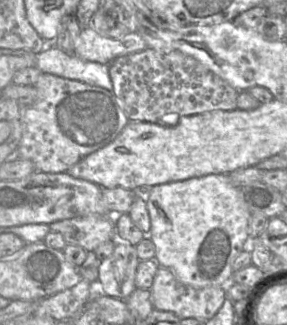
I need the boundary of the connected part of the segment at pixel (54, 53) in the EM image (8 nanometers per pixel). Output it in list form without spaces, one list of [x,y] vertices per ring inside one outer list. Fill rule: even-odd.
[[[46,46],[36,54],[34,66],[42,73],[81,81],[113,91],[108,64],[87,61],[74,54],[67,54],[56,46]]]

